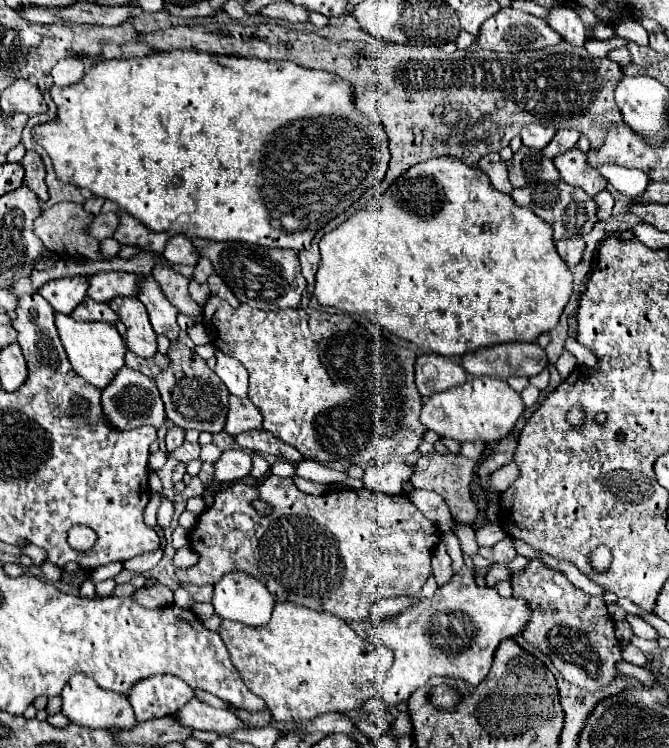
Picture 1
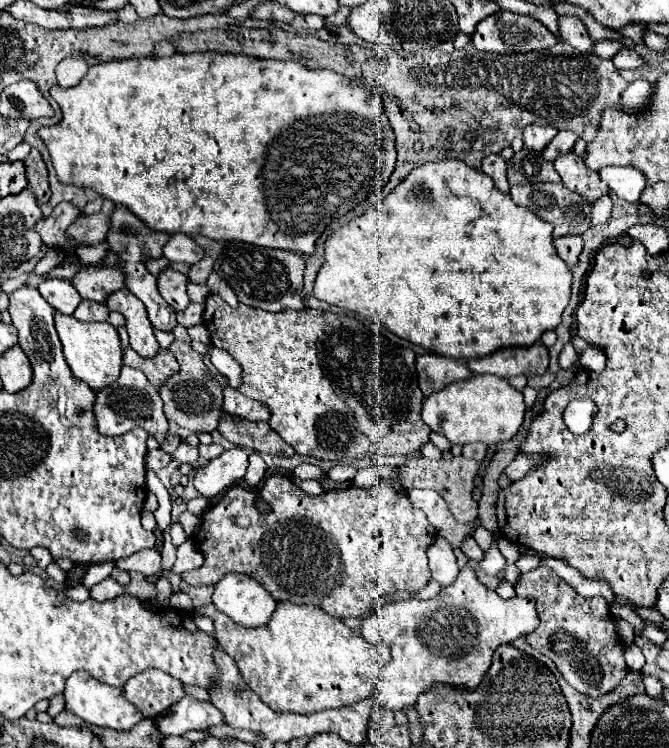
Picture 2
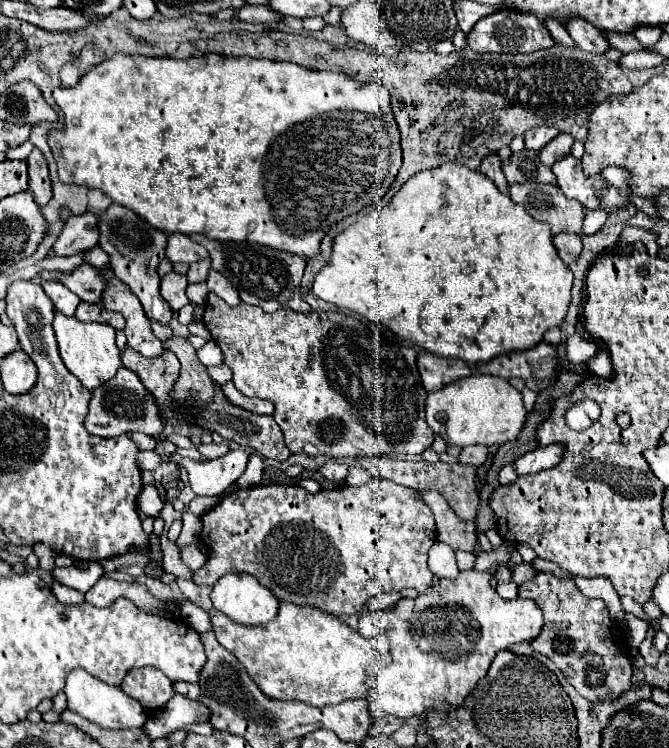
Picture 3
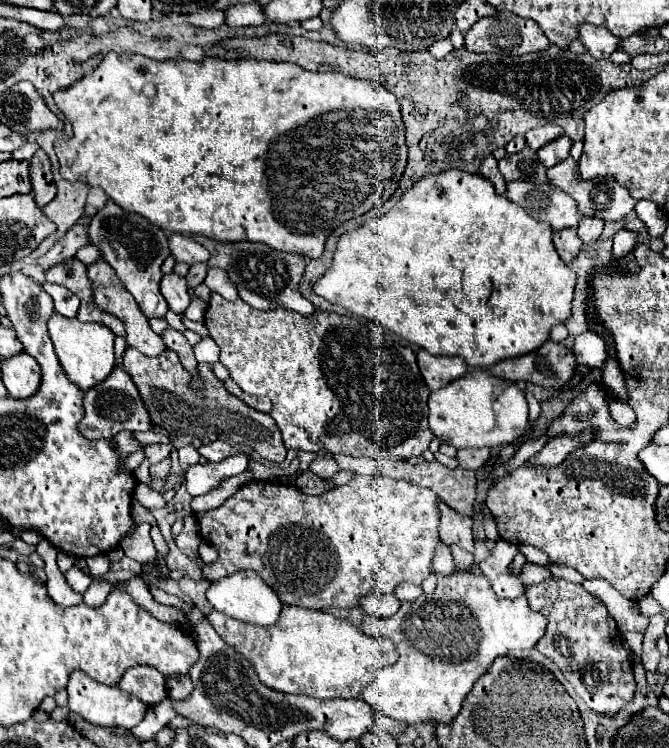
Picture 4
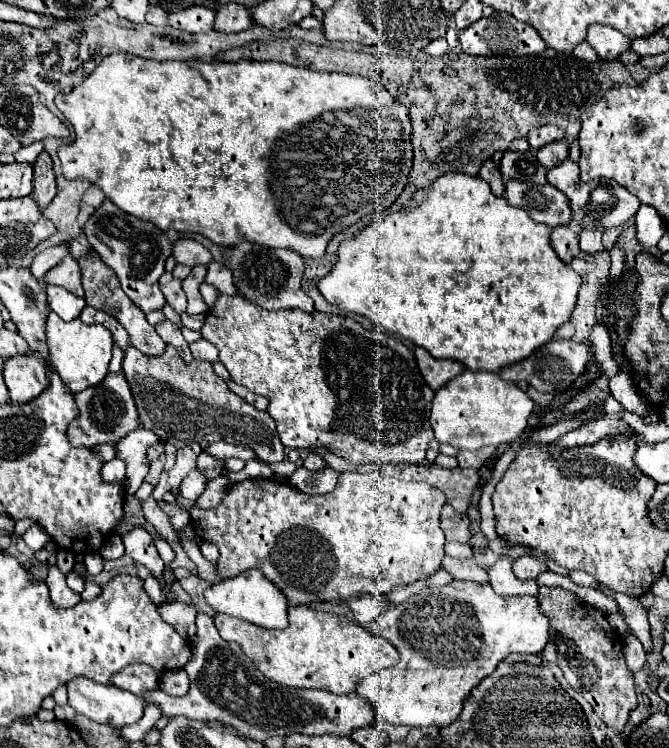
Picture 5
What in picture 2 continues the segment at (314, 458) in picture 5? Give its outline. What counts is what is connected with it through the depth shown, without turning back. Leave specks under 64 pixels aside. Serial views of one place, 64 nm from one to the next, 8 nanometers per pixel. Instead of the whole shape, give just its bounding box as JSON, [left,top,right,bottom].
[328,466,356,482]

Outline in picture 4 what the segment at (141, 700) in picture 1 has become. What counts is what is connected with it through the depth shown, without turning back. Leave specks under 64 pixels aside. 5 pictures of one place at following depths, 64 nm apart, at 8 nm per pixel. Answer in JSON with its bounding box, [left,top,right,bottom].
[118,666,168,706]

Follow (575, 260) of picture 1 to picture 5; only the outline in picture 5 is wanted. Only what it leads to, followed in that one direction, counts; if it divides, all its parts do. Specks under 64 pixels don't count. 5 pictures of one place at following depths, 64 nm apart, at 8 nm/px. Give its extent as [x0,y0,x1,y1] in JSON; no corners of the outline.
[550,226,580,264]

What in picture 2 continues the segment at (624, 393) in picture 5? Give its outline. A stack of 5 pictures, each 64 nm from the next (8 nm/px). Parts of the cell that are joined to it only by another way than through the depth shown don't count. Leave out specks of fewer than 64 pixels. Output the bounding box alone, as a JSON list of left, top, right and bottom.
[572,336,606,372]

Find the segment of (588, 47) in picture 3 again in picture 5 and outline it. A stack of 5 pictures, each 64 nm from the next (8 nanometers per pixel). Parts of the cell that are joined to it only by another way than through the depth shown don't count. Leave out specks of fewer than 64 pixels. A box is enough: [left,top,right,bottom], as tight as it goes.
[586,24,630,60]

